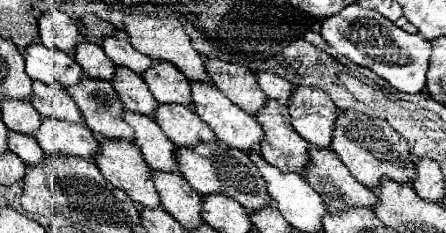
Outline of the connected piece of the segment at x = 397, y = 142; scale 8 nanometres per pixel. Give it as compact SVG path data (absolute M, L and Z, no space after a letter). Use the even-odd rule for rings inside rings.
M354 110L338 112L330 148L340 156L350 174L368 188L376 188L382 176L390 176L400 184L406 184L414 178L414 164L410 160L408 144L386 120L370 118Z

